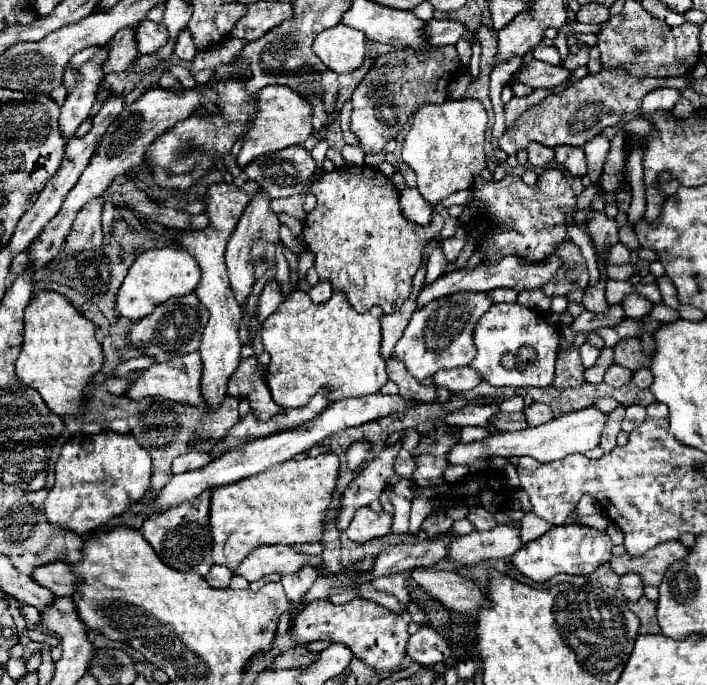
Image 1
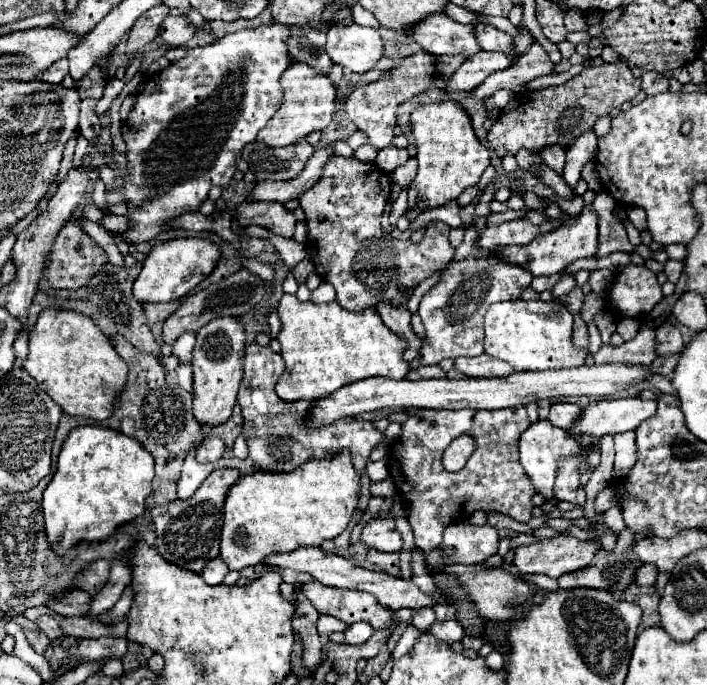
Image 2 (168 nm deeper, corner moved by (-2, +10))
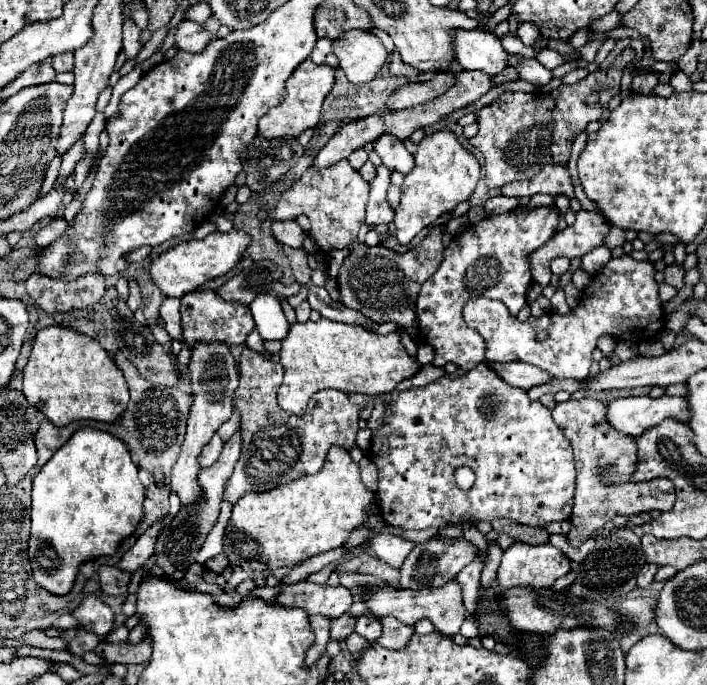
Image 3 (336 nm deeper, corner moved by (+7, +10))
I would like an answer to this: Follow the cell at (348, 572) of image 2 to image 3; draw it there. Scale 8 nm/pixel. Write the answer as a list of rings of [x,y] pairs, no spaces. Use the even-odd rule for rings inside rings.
[[[449,580],[441,588],[423,588],[423,590],[401,590],[401,588],[369,588],[365,590],[365,604],[373,610],[373,616],[393,616],[401,620],[403,624],[415,624],[423,618],[431,620],[435,628],[445,636],[455,636],[467,618],[465,606],[463,606],[463,592],[461,584],[457,580]]]

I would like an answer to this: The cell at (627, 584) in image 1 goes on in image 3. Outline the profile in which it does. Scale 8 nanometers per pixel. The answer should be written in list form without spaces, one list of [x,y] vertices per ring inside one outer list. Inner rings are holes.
[[[645,564],[645,566],[641,568],[639,576],[637,576],[637,586],[639,586],[639,588],[647,588],[647,586],[653,582],[657,570],[659,570],[659,568],[657,568],[655,564]]]

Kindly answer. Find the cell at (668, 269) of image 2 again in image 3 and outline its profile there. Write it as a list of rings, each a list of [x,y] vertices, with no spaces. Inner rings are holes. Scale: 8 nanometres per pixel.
[[[673,264],[665,268],[665,282],[671,284],[673,288],[681,290],[685,286],[685,270],[681,264]]]

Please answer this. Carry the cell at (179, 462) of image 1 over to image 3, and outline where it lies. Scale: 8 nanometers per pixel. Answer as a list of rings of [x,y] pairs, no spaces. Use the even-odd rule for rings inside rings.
[[[215,434],[215,436],[211,438],[211,442],[203,448],[201,456],[199,456],[201,466],[213,466],[213,464],[219,460],[221,450],[223,450],[223,440],[221,440],[221,436],[219,436],[219,434]]]

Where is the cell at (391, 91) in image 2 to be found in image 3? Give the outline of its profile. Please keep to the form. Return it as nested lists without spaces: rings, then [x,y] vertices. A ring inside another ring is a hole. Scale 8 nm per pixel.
[[[379,136],[375,140],[375,152],[383,158],[383,164],[390,171],[409,174],[415,166],[415,160],[411,152],[405,148],[405,144],[393,136]]]

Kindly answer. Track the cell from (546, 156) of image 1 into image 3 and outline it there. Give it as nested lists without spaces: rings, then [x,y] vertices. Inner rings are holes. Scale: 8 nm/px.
[[[547,164],[537,176],[533,176],[527,182],[517,182],[517,186],[505,186],[505,190],[501,190],[501,196],[507,198],[523,198],[523,196],[533,196],[533,194],[551,194],[551,196],[567,196],[573,198],[573,182],[571,182],[571,174],[567,170],[567,166],[559,166],[559,164]]]

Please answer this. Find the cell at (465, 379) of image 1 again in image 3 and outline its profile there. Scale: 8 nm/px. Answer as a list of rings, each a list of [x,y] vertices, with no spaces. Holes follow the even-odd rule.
[[[487,362],[505,382],[523,388],[523,390],[531,390],[535,386],[547,384],[553,380],[553,376],[549,376],[549,372],[541,370],[541,368],[533,368],[529,364],[521,364],[521,362],[509,362],[509,364],[493,364]]]

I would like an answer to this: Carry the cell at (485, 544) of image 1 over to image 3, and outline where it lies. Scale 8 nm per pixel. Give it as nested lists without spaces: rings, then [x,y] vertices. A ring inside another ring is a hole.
[[[447,538],[445,542],[427,540],[423,544],[417,544],[415,550],[403,562],[403,568],[399,570],[399,588],[405,588],[405,590],[439,588],[439,586],[447,584],[449,580],[453,580],[465,564],[477,560],[477,554],[479,554],[479,550],[463,538],[459,538],[459,540]]]

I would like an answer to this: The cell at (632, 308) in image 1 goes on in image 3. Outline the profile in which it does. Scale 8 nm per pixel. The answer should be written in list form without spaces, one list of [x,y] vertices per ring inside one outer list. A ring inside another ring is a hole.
[[[619,256],[619,258],[611,258],[605,268],[601,272],[597,272],[589,284],[589,288],[583,292],[581,298],[589,298],[589,300],[581,300],[575,310],[571,314],[543,314],[539,318],[531,316],[527,322],[519,322],[517,318],[513,318],[509,314],[509,310],[505,308],[505,304],[489,300],[489,298],[471,298],[465,308],[463,308],[463,318],[465,322],[475,328],[487,342],[487,350],[485,356],[487,360],[493,362],[525,362],[537,368],[543,368],[547,372],[551,372],[555,378],[577,378],[583,380],[589,376],[589,368],[591,368],[591,354],[597,348],[597,340],[601,336],[613,336],[617,342],[623,340],[633,340],[633,342],[641,342],[641,340],[649,340],[659,336],[659,332],[663,330],[663,304],[659,298],[659,284],[655,282],[655,266],[649,260],[635,260],[631,256]],[[537,330],[547,330],[549,338],[545,342],[537,342],[535,334]]]

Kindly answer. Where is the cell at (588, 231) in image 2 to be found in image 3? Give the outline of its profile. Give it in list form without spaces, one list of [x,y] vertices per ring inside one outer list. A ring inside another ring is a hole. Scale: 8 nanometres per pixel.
[[[579,210],[575,226],[569,226],[563,232],[555,234],[545,246],[541,246],[531,254],[529,262],[533,280],[545,288],[551,278],[549,262],[553,258],[557,256],[579,258],[591,252],[593,248],[601,246],[607,234],[609,234],[609,224],[605,224],[605,220],[597,212]]]

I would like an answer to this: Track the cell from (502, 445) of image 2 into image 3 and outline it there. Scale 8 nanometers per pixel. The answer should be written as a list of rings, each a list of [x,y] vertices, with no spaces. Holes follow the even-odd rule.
[[[485,362],[479,364],[475,370],[459,376],[459,378],[443,376],[443,378],[429,382],[421,388],[409,388],[409,390],[399,392],[393,400],[387,402],[383,424],[381,424],[381,428],[377,428],[373,432],[371,446],[369,446],[367,454],[369,454],[369,458],[373,458],[373,462],[379,470],[379,488],[375,492],[375,498],[377,498],[381,518],[385,524],[395,526],[395,528],[425,530],[429,526],[443,528],[447,524],[477,524],[479,520],[495,520],[495,518],[511,518],[517,524],[545,528],[551,522],[563,522],[563,520],[569,520],[569,516],[571,516],[573,494],[575,494],[575,462],[573,462],[573,450],[571,450],[569,440],[563,436],[563,432],[559,432],[557,424],[551,418],[549,408],[545,408],[541,402],[529,400],[525,390],[513,388],[511,384],[505,384],[505,380],[501,380],[493,372],[493,368],[485,368]],[[459,466],[469,466],[475,472],[475,484],[469,490],[461,490],[455,484],[455,470]]]

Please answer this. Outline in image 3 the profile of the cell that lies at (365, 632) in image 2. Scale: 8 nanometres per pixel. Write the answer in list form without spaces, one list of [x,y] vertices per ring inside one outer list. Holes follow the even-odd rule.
[[[361,616],[361,618],[357,618],[355,632],[365,636],[369,642],[373,642],[373,640],[377,640],[377,636],[381,636],[383,626],[381,626],[381,620],[375,616]]]

